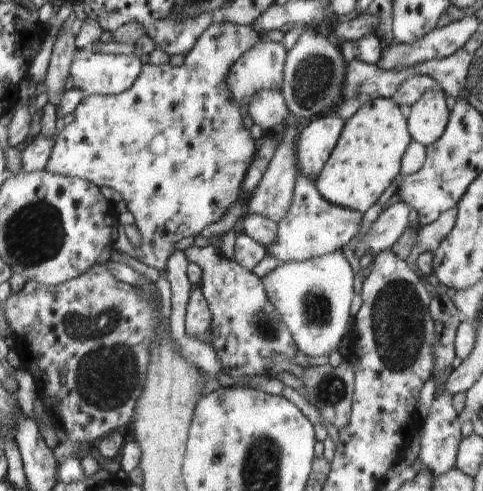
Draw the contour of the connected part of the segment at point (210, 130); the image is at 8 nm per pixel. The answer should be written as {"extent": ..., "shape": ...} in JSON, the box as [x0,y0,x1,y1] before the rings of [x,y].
{"extent":[45,21,261,271],"shape":[[[216,21],[200,35],[200,38],[196,41],[196,45],[194,45],[192,51],[185,56],[186,59],[184,59],[184,63],[182,63],[180,67],[171,67],[169,64],[150,65],[146,63],[146,65],[142,67],[140,75],[138,75],[138,78],[134,81],[134,85],[127,91],[116,96],[103,94],[88,95],[82,103],[76,107],[74,111],[74,121],[66,125],[66,127],[54,137],[54,148],[52,149],[50,159],[48,159],[45,171],[64,176],[78,177],[83,181],[92,183],[92,185],[95,184],[99,188],[104,186],[117,191],[124,200],[124,203],[126,203],[128,212],[134,216],[134,225],[136,225],[138,233],[142,235],[140,247],[135,248],[138,260],[154,269],[159,271],[166,269],[170,255],[175,252],[174,245],[176,245],[176,243],[189,236],[198,236],[210,223],[219,221],[222,215],[224,215],[236,202],[236,199],[240,197],[242,183],[244,183],[246,173],[257,153],[259,141],[254,140],[250,131],[244,126],[239,106],[234,103],[232,93],[230,93],[229,87],[226,84],[226,77],[234,63],[238,61],[244,53],[250,51],[260,39],[261,35],[251,26]]]}

